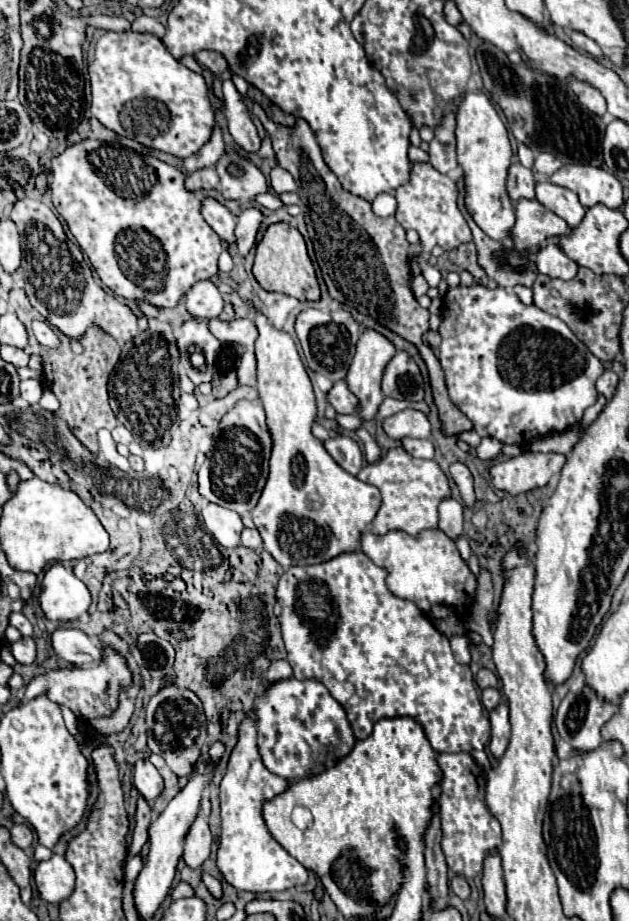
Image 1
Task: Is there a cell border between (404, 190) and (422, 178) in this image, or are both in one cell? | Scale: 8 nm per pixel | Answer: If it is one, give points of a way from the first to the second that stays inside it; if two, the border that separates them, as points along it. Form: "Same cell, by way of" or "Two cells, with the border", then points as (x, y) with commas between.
Same cell, by way of (417, 191)

